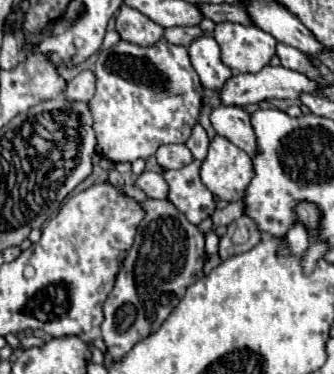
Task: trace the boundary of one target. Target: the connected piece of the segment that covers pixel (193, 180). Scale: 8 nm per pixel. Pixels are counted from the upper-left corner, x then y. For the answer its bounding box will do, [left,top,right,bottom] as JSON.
[163,159,215,225]

